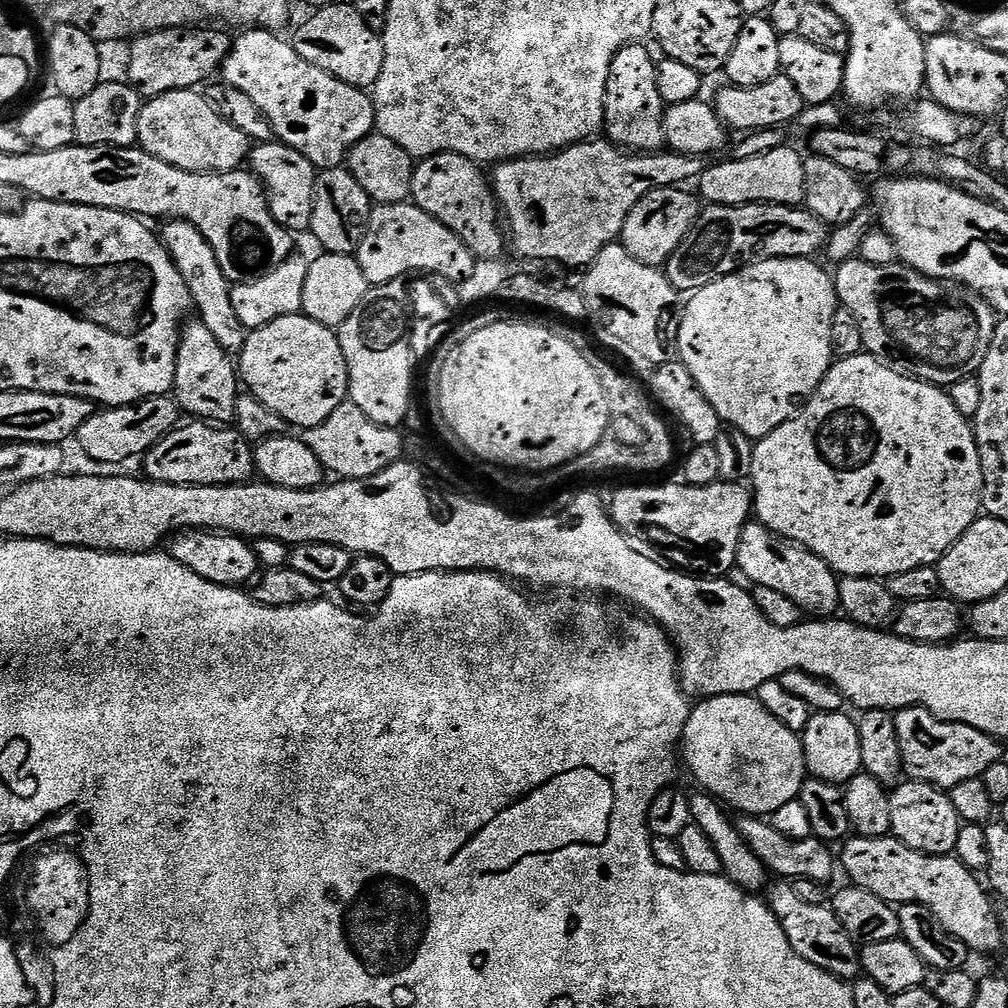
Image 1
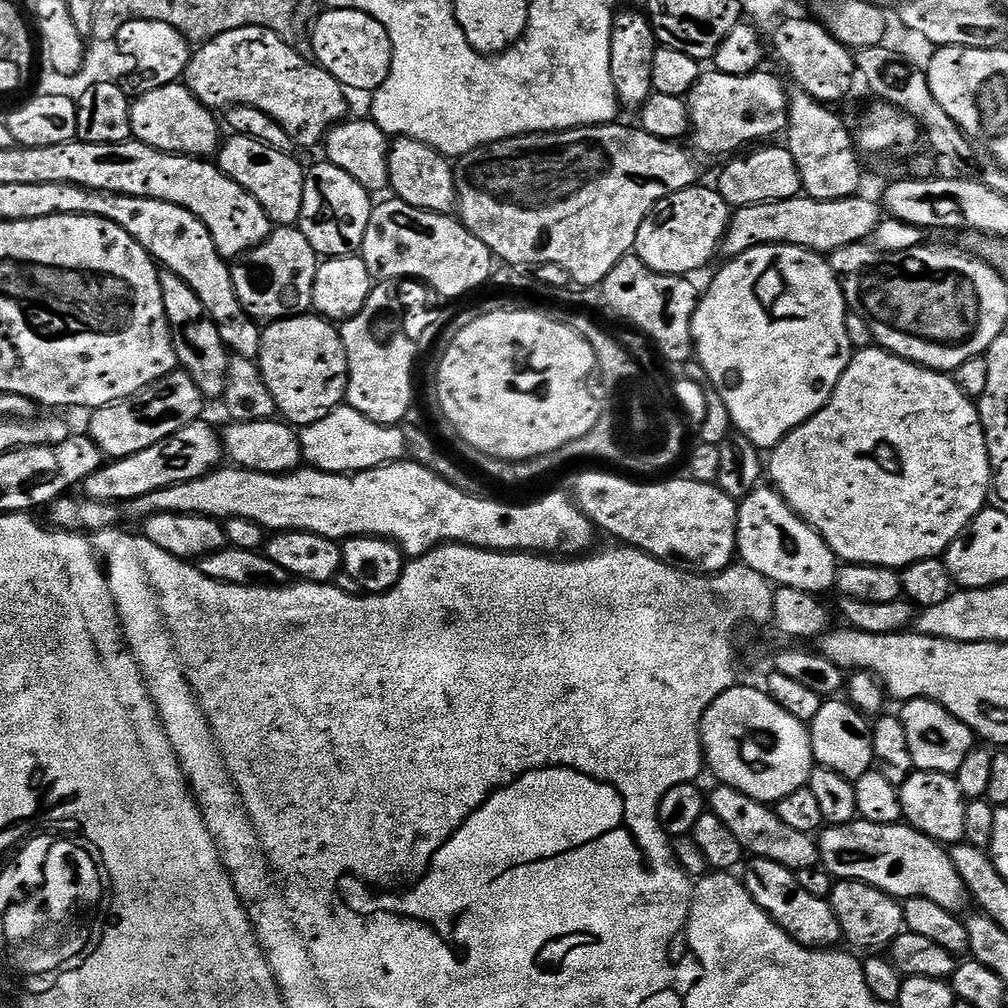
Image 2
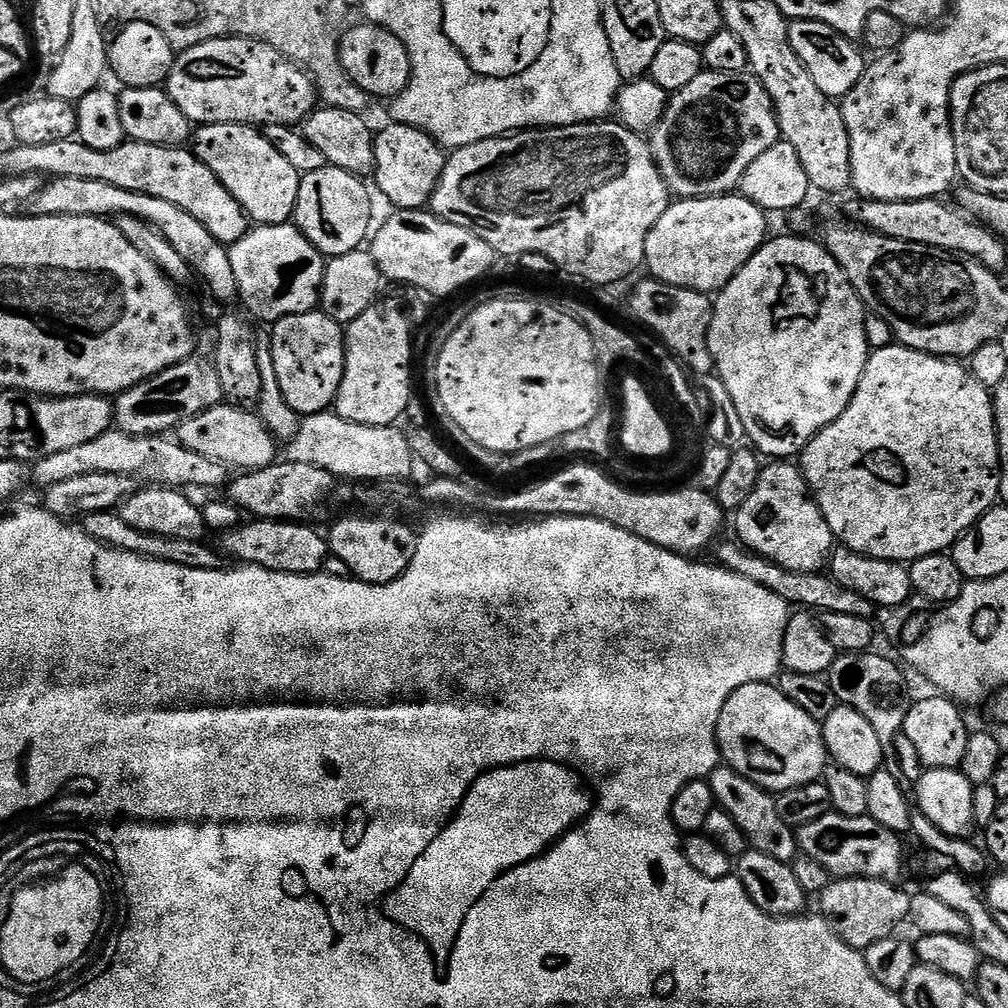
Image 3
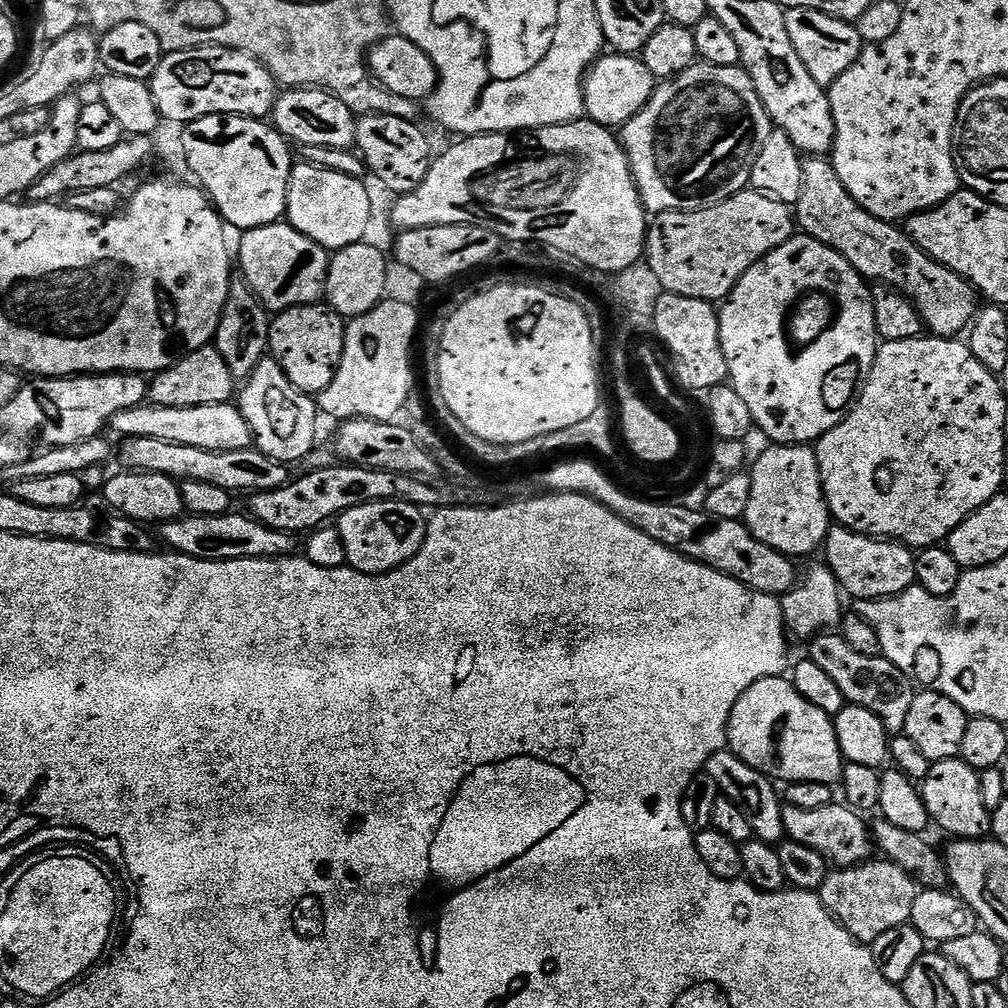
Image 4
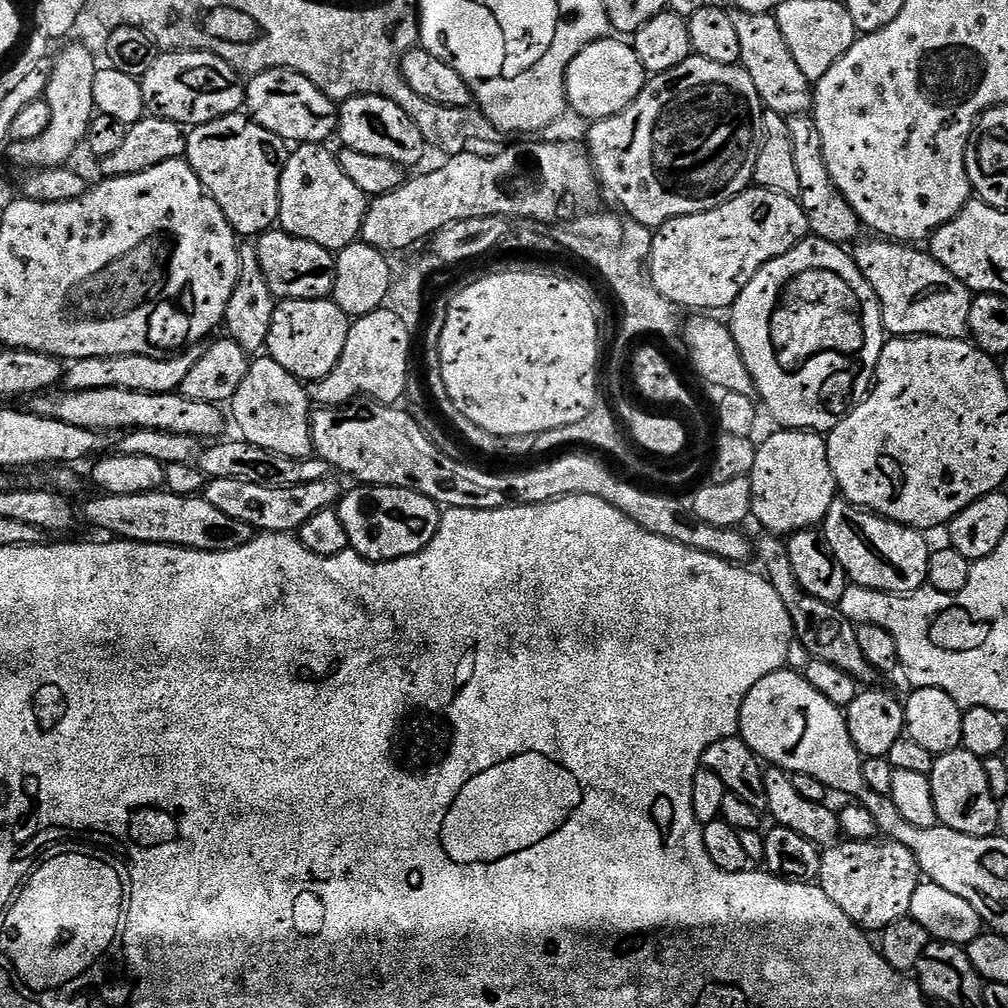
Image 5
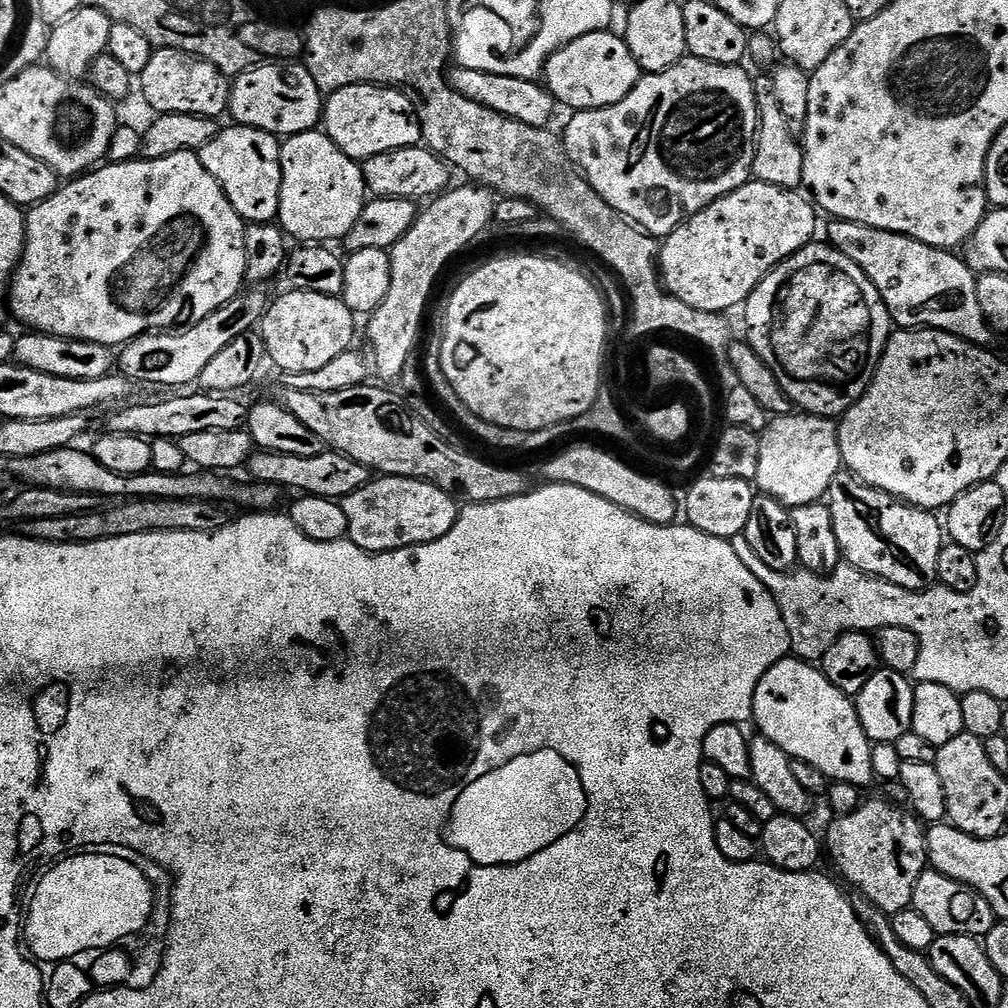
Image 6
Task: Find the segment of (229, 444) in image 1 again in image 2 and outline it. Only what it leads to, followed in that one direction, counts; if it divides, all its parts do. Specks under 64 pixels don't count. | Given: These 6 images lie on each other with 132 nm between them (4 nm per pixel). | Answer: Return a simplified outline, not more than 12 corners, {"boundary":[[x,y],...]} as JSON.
{"boundary":[[201,418],[138,454],[105,462],[83,495],[120,506],[221,467]]}

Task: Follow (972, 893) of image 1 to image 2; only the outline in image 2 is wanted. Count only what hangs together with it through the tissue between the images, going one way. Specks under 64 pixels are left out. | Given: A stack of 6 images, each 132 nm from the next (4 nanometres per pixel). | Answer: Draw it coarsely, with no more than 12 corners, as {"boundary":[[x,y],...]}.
{"boundary":[[907,822],[819,833],[820,864],[903,902],[959,913],[949,849]]}

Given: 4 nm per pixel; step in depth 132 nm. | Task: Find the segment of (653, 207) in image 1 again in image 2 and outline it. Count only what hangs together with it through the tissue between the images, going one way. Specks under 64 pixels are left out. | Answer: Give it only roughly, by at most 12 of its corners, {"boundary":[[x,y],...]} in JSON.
{"boundary":[[715,187],[662,198],[634,255],[688,278],[718,256],[733,209]]}

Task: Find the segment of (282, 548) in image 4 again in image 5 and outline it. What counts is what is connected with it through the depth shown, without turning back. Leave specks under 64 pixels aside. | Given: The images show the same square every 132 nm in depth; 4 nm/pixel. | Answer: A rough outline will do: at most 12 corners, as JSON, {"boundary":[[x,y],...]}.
{"boundary":[[96,494],[82,520],[139,544],[225,552],[254,529],[203,495]]}

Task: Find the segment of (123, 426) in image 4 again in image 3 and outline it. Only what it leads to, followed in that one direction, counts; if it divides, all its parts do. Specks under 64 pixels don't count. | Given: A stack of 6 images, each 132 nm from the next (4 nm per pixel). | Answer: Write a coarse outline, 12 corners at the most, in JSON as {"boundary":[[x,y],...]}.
{"boundary":[[228,402],[182,422],[186,450],[234,470],[277,463],[263,418]]}

